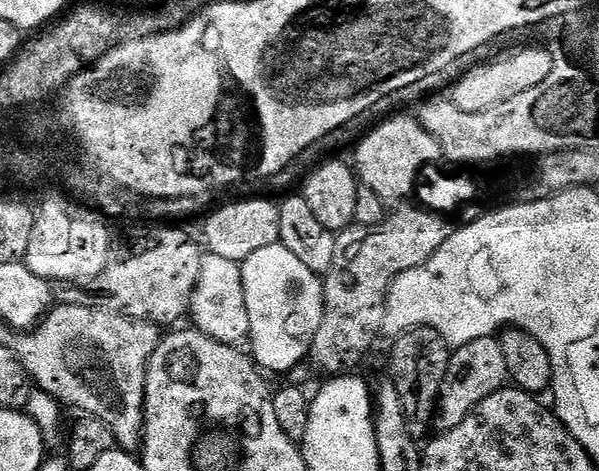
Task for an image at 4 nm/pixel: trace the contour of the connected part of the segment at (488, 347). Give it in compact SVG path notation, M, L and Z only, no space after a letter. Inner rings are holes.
M497 337L477 338L468 344L457 347L450 355L446 374L441 378L440 385L436 390L436 402L438 398L437 429L443 431L456 428L456 424L460 424L460 420L464 420L464 416L468 416L468 412L472 412L472 408L476 408L476 404L480 404L480 400L488 400L488 396L492 396L492 392L503 389L507 385L509 377L508 363L504 360L504 348Z

